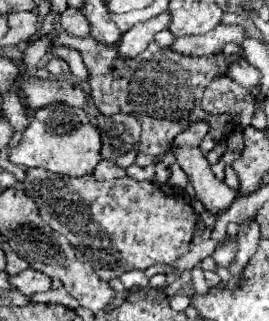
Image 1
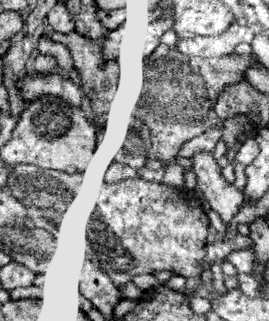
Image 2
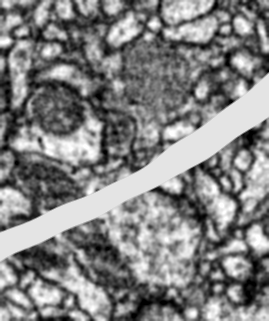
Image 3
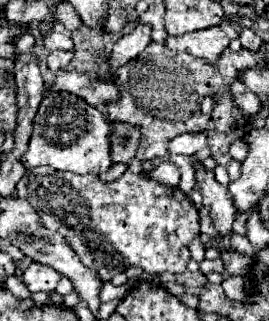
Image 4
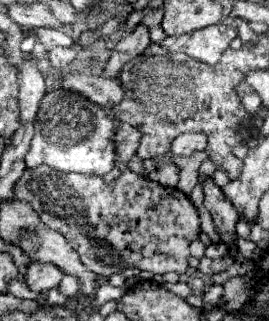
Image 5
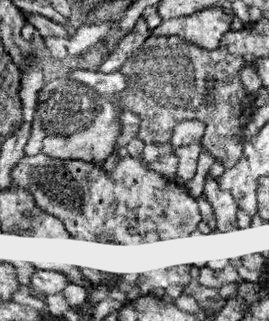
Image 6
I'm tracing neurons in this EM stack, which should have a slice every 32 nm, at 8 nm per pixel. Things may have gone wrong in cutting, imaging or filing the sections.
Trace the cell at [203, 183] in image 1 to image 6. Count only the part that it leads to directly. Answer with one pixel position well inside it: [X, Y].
[225, 208]

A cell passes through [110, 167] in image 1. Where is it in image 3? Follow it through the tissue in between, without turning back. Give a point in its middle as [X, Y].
[109, 165]

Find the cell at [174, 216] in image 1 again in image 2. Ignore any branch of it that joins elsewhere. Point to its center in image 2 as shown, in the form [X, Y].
[131, 227]

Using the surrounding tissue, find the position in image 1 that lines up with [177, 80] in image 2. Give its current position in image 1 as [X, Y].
[167, 78]

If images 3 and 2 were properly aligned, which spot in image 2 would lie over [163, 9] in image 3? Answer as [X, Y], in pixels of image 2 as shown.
[175, 21]

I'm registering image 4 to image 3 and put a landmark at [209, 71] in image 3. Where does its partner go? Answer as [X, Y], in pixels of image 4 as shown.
[216, 85]

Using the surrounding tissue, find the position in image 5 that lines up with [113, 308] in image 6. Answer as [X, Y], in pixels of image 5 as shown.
[112, 294]

